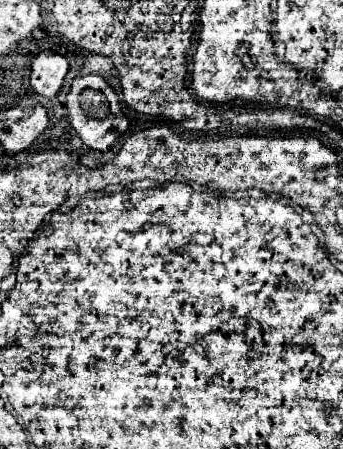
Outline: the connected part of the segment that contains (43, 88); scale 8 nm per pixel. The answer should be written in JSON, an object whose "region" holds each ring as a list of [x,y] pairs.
{"region":[[[49,49],[41,51],[35,55],[31,65],[31,87],[37,91],[37,95],[53,99],[57,97],[67,71],[69,63],[63,55]]]}

